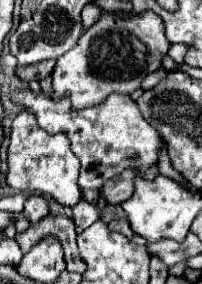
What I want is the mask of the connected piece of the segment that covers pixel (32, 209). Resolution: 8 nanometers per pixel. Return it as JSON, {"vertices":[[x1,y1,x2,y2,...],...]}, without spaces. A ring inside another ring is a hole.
{"vertices":[[31,195,25,201,25,209,23,209,23,217,27,217,31,223,39,223,39,219,49,215,49,205,45,201,45,197,41,195]]}

